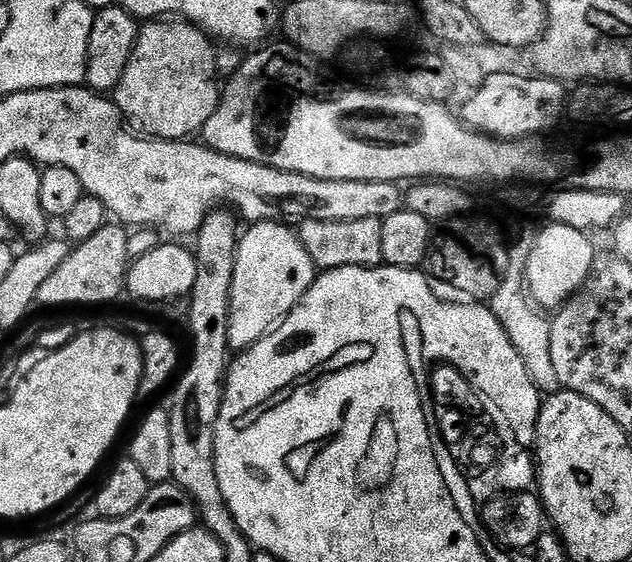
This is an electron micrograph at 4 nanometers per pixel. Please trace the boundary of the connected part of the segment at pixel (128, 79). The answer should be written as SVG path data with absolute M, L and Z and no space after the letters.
M154 19L149 23L143 24L138 31L138 38L134 44L132 51L132 59L128 59L128 67L124 67L124 75L120 79L120 83L115 87L112 94L112 100L118 107L119 113L122 115L123 122L133 132L147 138L157 139L160 141L180 141L183 139L193 138L204 127L204 123L208 123L208 119L212 119L212 115L216 111L220 100L220 78L218 76L218 68L214 62L216 56L215 42L211 40L207 34L203 33L196 25L191 25L189 21L181 19Z

